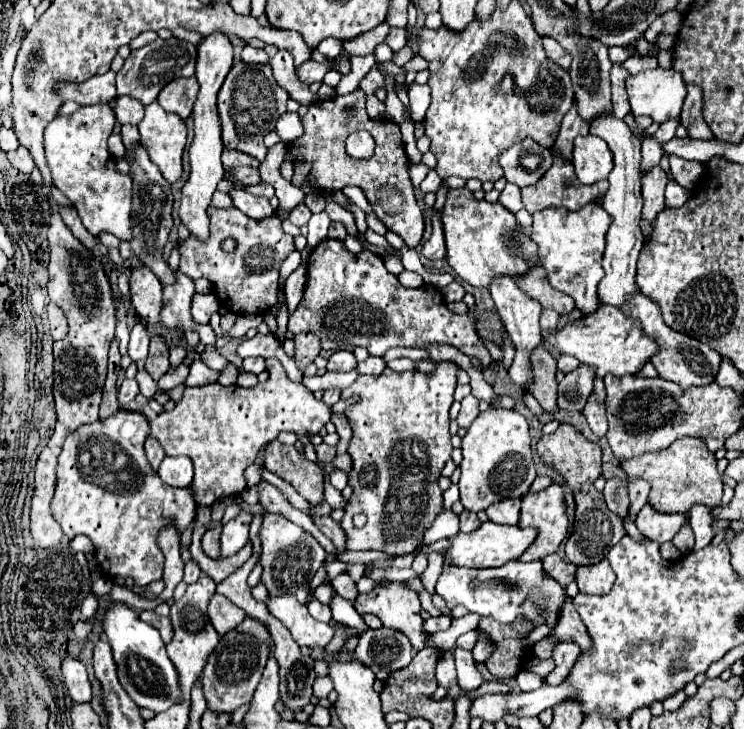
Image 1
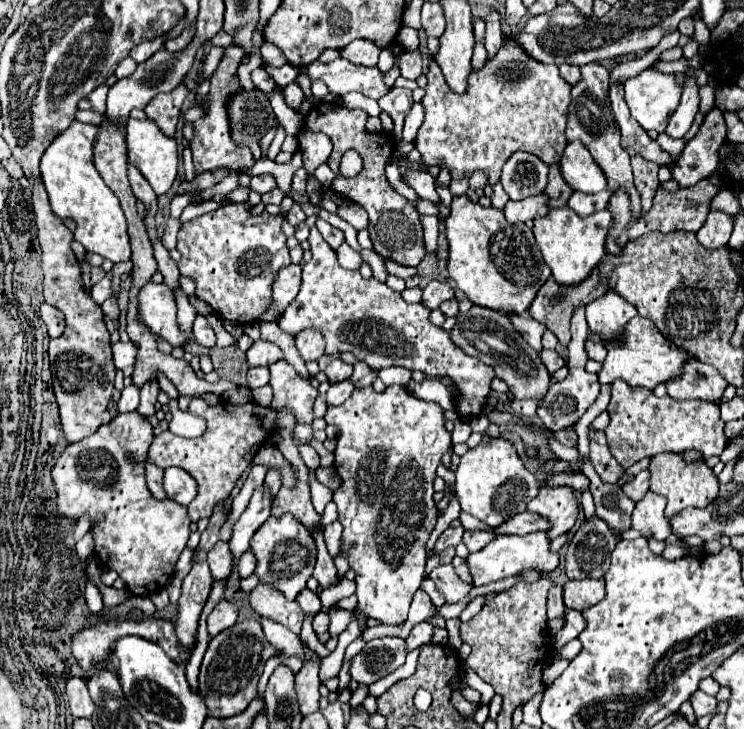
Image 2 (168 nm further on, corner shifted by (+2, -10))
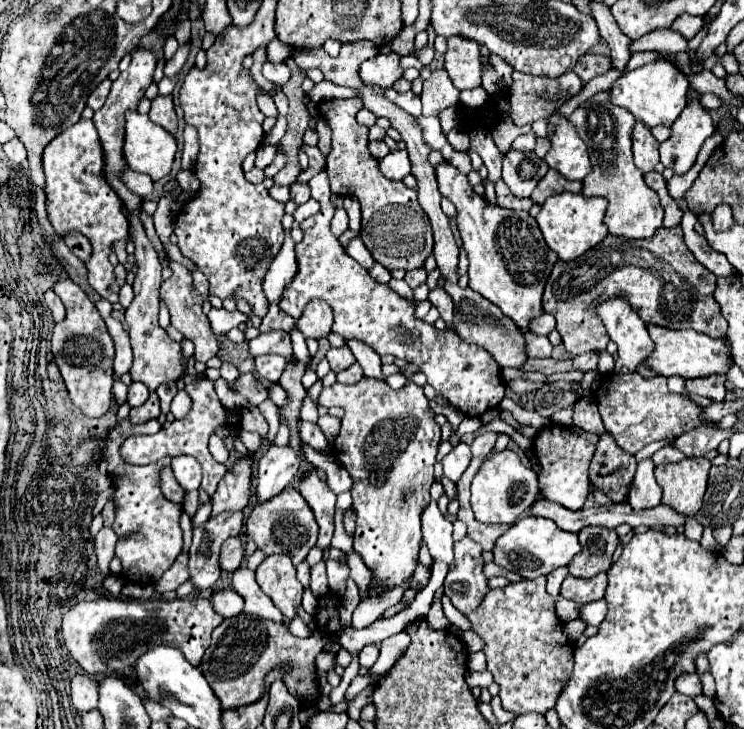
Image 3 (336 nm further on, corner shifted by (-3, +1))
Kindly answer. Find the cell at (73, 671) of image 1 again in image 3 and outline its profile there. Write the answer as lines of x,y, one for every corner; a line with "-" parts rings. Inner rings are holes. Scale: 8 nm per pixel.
77,674
71,680
71,702
77,712
89,712
97,708
97,680
87,674

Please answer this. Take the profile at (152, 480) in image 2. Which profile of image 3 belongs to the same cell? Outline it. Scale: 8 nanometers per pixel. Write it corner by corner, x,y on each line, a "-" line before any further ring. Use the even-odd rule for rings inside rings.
165,468
161,472
161,492
167,500
175,502
175,504
183,504
183,498
185,498
185,492
183,488
179,488
179,482
175,480
171,468

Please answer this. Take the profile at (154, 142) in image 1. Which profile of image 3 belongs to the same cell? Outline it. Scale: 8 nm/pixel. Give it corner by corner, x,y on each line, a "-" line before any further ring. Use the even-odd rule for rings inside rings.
135,110
127,112
125,116
125,144
123,144
123,158
129,164
131,170
135,172
143,172
147,176
151,176
151,180
159,180
165,178
171,172
171,164
177,152
177,142
175,138
163,130
161,126
155,126
149,116
143,116

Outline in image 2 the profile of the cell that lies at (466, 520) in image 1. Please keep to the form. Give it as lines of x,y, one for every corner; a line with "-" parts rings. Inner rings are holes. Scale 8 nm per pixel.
464,531
464,545
468,547
470,553
482,549
492,539
494,539
492,531

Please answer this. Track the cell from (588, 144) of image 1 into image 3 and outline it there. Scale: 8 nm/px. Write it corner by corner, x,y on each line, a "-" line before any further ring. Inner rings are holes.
553,114
549,124
553,126
553,134
545,162
549,168
561,172
567,180
583,180
591,170
591,162
577,130
561,114

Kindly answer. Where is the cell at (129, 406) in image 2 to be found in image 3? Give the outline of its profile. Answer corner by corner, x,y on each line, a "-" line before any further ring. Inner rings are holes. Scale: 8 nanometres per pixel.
135,382
135,384
129,386
129,398
127,398
127,404
129,404
131,408
141,406
147,398
149,398
149,388
147,388
145,384

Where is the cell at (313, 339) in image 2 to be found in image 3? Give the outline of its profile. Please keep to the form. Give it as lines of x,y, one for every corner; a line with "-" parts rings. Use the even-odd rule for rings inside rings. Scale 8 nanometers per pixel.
309,300
303,316
297,320
299,330
305,338
325,338
333,326
333,312
325,300

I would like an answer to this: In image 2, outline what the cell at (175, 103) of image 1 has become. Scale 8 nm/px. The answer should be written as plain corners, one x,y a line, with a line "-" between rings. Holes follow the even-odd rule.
186,85
174,89
172,93
162,93
162,95
156,95
148,105
146,105
146,115
148,119
156,121
160,131
168,137
172,137
176,133
176,123
180,119
180,107
182,103
186,101
188,97
188,89

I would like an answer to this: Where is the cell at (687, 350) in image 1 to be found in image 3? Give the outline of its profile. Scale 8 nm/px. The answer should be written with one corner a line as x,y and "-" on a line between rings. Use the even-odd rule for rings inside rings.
709,376
709,378
699,378
699,380
687,380
687,392
705,396
713,402
723,402
725,400
725,376

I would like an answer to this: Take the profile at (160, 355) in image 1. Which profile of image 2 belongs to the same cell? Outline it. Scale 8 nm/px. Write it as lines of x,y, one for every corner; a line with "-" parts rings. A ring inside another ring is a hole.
150,379
150,383
144,383
142,389
140,389
140,405
138,405
138,413
140,415
154,415
154,403
156,403
156,397
160,393
160,387
158,387
158,381
156,379

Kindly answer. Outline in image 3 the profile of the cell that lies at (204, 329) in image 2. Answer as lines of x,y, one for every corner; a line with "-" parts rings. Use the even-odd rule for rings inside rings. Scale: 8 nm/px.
212,308
209,314
209,323
212,331
215,334
227,334
231,328
243,324
247,320
245,314
241,312
227,312
227,310
217,310
217,308

